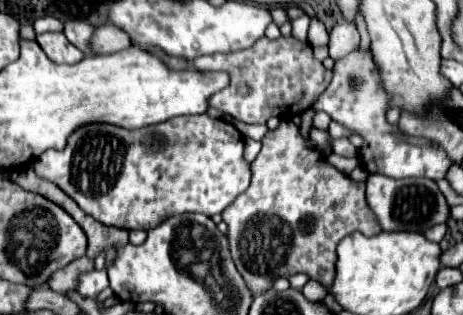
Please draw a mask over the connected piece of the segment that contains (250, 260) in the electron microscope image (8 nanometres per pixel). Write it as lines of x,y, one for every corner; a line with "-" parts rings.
282,120
276,130
270,130
268,136
264,136
262,150
252,162
252,182
248,190
222,212
222,220
228,224
232,260
254,296
270,290
274,280
290,278
298,272
308,274
312,280
318,280
328,288
334,280
338,242
352,234
352,230
362,232
364,236
380,234
376,220
372,220
372,212
368,212
364,182
350,180
346,174
330,168
318,150
306,148
306,140
300,136
298,126
292,120

